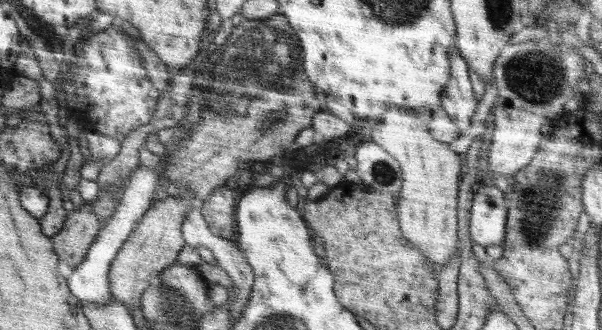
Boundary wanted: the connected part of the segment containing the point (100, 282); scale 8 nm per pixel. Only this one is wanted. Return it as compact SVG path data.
M138 165L133 169L127 186L122 189L121 202L118 204L118 208L114 210L114 214L105 222L105 225L101 225L87 255L74 267L72 274L69 275L70 289L73 290L74 297L77 297L84 305L94 304L99 306L112 302L109 290L110 264L120 251L120 247L125 244L130 233L135 230L139 221L151 207L151 199L162 177L163 172L150 170L147 166Z

